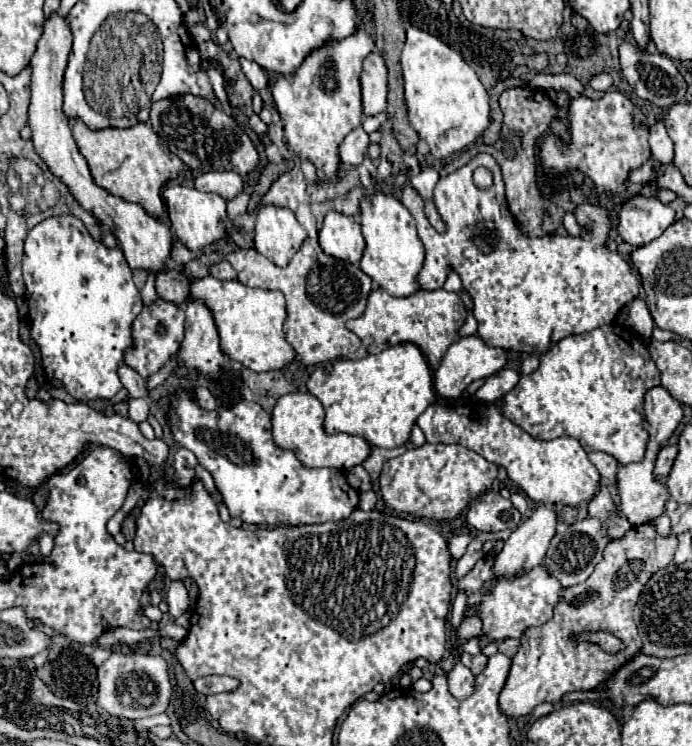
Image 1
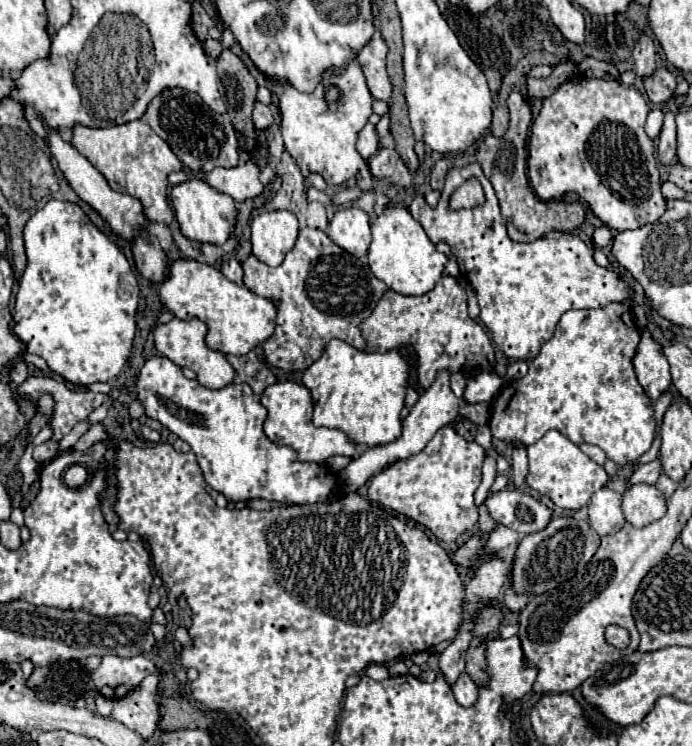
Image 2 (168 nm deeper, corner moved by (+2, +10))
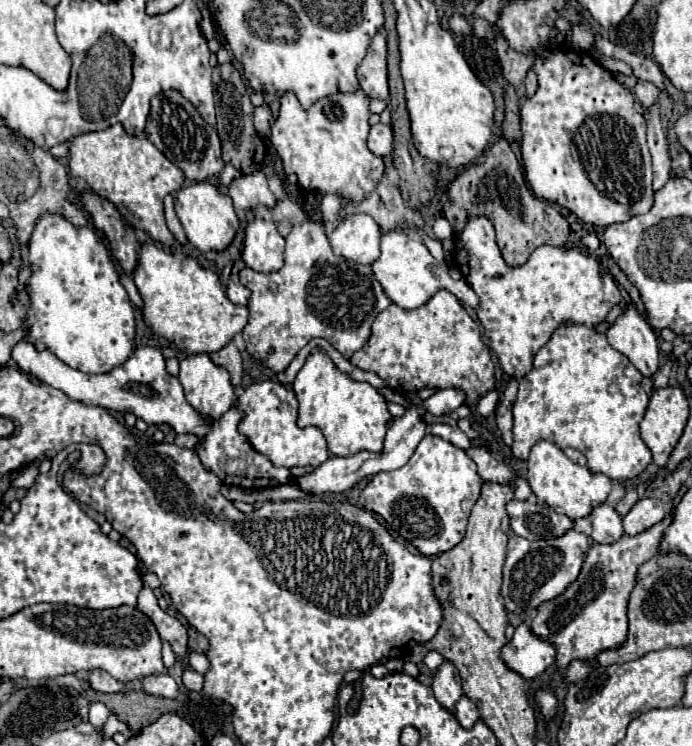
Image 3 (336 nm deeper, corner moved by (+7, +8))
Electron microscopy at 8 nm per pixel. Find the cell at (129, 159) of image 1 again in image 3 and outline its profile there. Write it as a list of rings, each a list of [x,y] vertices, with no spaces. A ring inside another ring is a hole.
[[[122,124],[102,132],[80,134],[70,142],[70,172],[88,182],[100,196],[108,198],[136,230],[150,234],[164,246],[174,242],[164,220],[164,196],[184,186],[184,174],[146,136],[134,136]]]

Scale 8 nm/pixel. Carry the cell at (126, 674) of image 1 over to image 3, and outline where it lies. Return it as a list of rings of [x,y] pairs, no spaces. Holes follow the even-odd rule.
[[[92,670],[88,682],[90,682],[90,686],[92,686],[94,690],[98,690],[98,692],[120,692],[120,690],[126,686],[124,682],[112,678],[106,670]]]

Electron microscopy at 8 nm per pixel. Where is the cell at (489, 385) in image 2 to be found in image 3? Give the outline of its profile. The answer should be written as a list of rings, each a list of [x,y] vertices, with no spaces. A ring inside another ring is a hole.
[[[444,388],[444,390],[438,390],[432,398],[424,400],[424,406],[428,412],[440,416],[440,414],[448,414],[448,412],[454,412],[458,406],[464,406],[466,404],[466,394],[458,388]]]

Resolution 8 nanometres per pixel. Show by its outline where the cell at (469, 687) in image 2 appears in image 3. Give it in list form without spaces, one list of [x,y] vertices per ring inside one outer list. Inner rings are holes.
[[[462,696],[462,698],[456,702],[454,716],[458,718],[458,722],[460,722],[464,728],[470,728],[470,726],[472,726],[472,724],[478,720],[480,712],[478,712],[476,704],[474,704],[474,702],[472,702],[468,696]]]

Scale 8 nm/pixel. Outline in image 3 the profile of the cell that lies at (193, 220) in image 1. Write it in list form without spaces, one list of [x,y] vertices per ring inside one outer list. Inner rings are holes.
[[[194,182],[188,186],[182,186],[174,196],[174,210],[176,216],[186,232],[188,242],[198,248],[200,252],[220,252],[228,248],[228,244],[234,240],[238,222],[236,212],[232,206],[232,200],[226,194],[220,194],[220,190],[210,182]]]

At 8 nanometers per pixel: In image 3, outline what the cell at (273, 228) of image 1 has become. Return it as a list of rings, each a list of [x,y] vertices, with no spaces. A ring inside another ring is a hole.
[[[254,218],[246,226],[242,260],[256,272],[276,272],[284,266],[286,240],[278,232],[278,224],[262,218]]]

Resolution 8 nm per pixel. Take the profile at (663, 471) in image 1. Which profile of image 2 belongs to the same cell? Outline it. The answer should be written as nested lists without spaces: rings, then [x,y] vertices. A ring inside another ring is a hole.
[[[653,460],[653,462],[637,466],[635,472],[631,474],[631,478],[627,480],[627,486],[639,484],[639,482],[643,482],[643,484],[655,484],[657,478],[659,478],[659,468],[661,468],[659,460]]]

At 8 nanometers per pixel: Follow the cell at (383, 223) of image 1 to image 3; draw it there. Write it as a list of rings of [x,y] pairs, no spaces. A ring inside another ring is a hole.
[[[402,230],[382,232],[380,250],[382,250],[382,254],[372,264],[372,272],[374,272],[376,280],[382,284],[386,296],[394,304],[398,304],[406,310],[414,310],[414,308],[426,304],[426,300],[430,300],[430,296],[434,296],[434,292],[444,288],[444,290],[456,294],[458,300],[462,300],[470,308],[478,306],[478,296],[474,296],[474,290],[464,280],[452,280],[448,276],[448,272],[438,264],[438,260],[428,252],[428,248],[422,242],[418,242],[416,238],[410,238]]]

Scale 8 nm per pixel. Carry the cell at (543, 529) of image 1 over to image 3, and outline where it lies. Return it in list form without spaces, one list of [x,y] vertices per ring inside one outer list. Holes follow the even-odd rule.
[[[444,660],[436,674],[434,674],[434,682],[432,682],[432,690],[436,700],[450,712],[454,712],[454,704],[458,702],[458,698],[464,694],[462,692],[462,684],[460,684],[460,674],[456,670],[456,666],[450,660]]]

